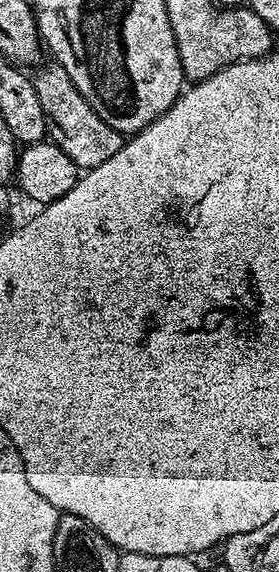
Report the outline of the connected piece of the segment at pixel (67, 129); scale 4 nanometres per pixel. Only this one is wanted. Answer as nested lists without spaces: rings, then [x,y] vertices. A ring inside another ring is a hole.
[[[47,62],[48,65],[39,75],[33,76],[36,97],[40,97],[40,106],[44,108],[46,118],[46,134],[49,142],[54,143],[72,161],[76,161],[79,169],[89,169],[96,165],[104,165],[115,153],[120,153],[124,142],[121,131],[112,129],[90,108],[88,101],[80,97],[80,89],[72,85],[72,77],[64,73],[64,69],[56,62]]]

